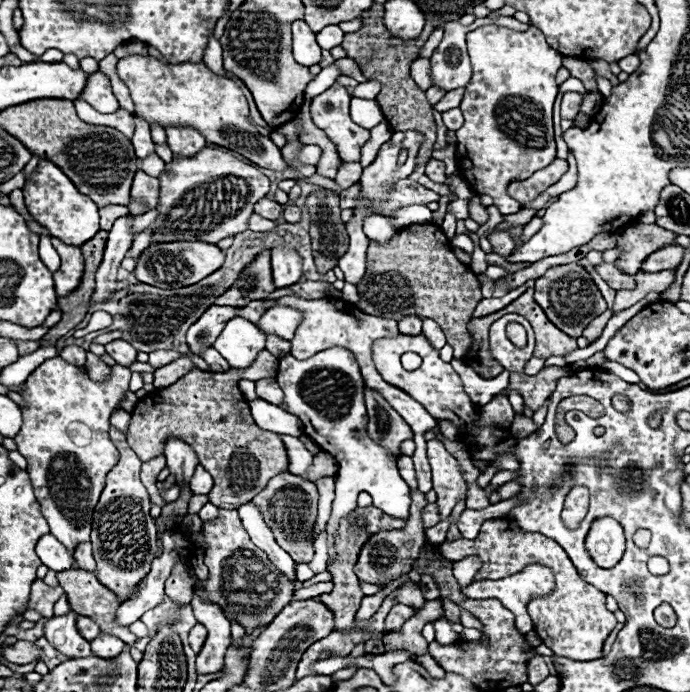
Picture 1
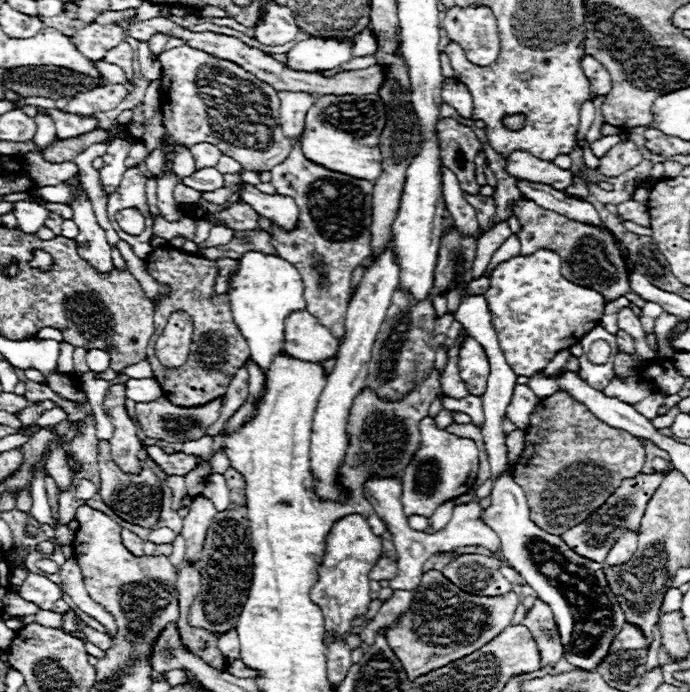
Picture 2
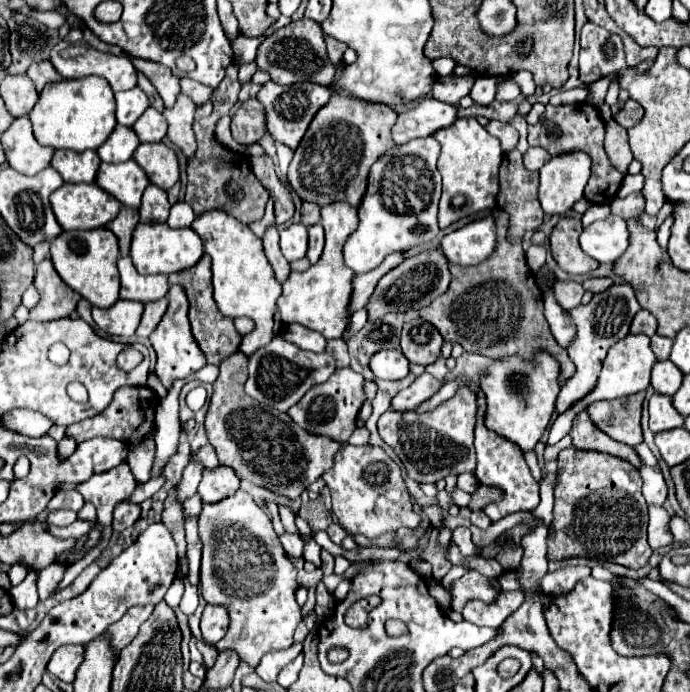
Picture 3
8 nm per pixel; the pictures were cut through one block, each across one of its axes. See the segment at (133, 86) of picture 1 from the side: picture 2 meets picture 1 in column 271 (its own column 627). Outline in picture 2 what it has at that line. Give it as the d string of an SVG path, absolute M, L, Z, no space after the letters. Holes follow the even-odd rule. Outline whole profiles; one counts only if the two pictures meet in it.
M630 140L618 142L616 146L612 146L602 158L600 158L600 172L604 176L620 176L622 172L634 168L636 164L642 162L642 152L638 150L638 146Z

